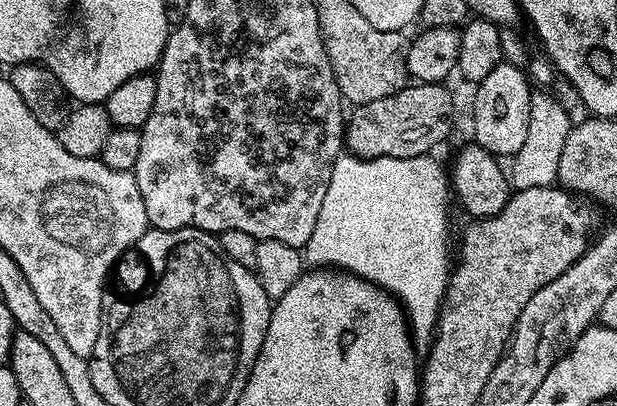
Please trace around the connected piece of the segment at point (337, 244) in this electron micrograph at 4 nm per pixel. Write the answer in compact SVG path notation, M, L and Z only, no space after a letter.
M340 154L337 158L337 162L333 166L333 174L329 178L329 190L325 190L325 202L321 202L321 214L317 214L317 226L313 226L313 234L309 238L305 249L305 260L308 265L314 266L319 270L346 270L353 276L359 276L363 280L368 280L370 284L375 284L379 288L385 289L391 293L396 300L399 301L409 325L409 331L411 333L411 339L416 349L423 350L430 345L433 339L433 333L435 331L435 323L439 320L439 305L442 304L443 298L447 292L447 282L449 279L449 263L447 264L447 196L449 200L449 176L437 161L434 160L434 155L428 154L425 156L414 156L413 158L377 158L376 160L364 160L362 156L353 156L350 154Z

